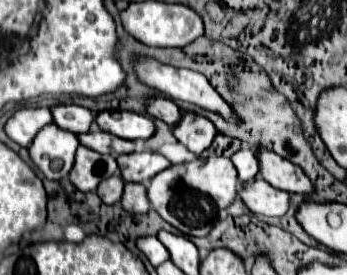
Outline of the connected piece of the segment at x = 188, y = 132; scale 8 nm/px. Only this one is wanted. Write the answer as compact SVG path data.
M184 113L182 115L182 125L178 129L172 129L174 137L188 147L194 155L202 155L206 149L212 147L218 131L216 127L202 115L196 113Z

